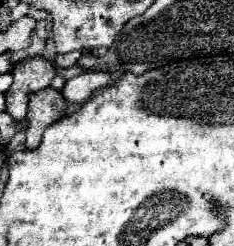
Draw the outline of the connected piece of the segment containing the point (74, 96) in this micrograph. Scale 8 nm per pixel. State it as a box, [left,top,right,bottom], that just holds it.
[62,72,112,104]

